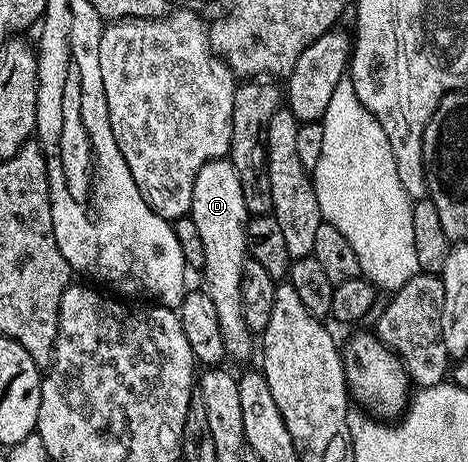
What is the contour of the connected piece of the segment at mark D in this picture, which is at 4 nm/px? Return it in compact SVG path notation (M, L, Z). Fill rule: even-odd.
M229 158L210 159L198 170L188 217L196 221L196 229L200 229L200 241L204 241L204 290L216 305L226 354L230 359L246 359L256 351L256 339L244 321L242 308L242 274L248 258L248 212L244 205L244 189L240 189L240 177L236 177L236 169Z

